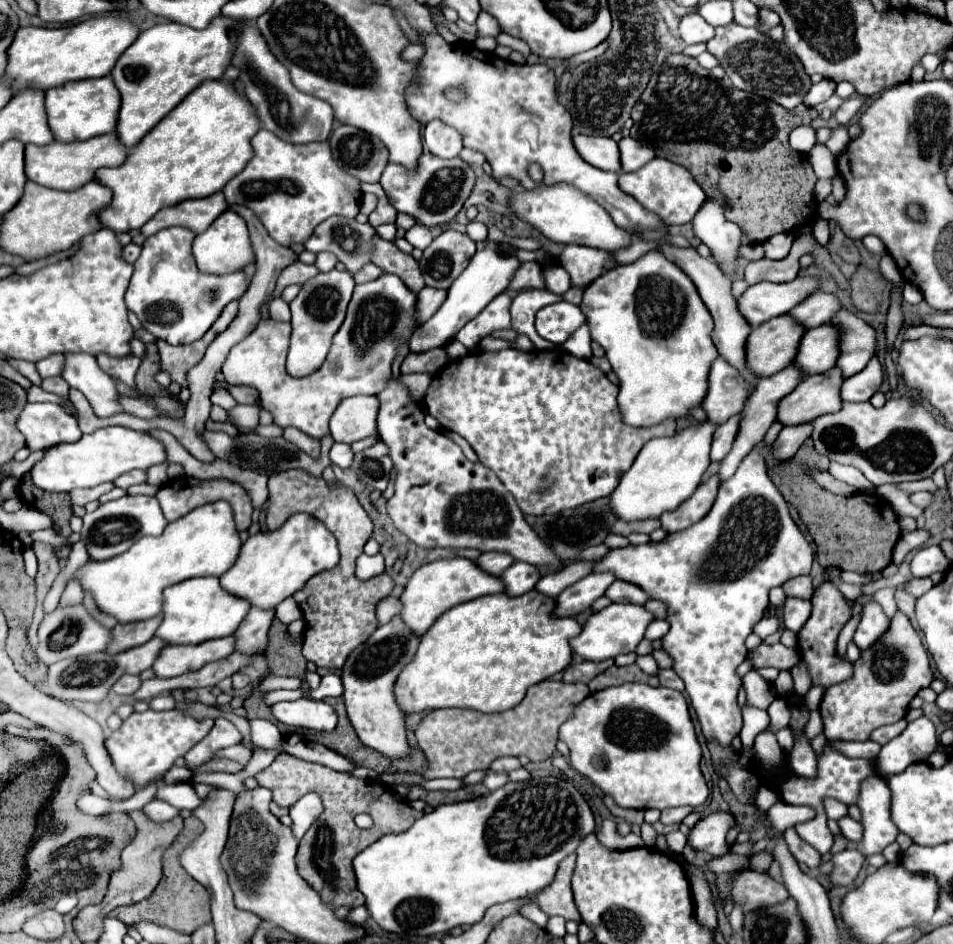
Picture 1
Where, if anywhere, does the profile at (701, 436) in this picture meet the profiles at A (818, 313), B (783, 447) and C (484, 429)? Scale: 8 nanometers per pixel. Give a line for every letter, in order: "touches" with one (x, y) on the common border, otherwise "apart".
A: apart
B: apart
C: touches (636, 457)

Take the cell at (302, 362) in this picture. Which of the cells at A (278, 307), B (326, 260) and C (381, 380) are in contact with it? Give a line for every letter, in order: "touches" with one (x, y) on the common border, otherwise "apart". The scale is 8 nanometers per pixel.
A: touches (290, 311)
B: touches (327, 271)
C: touches (330, 345)

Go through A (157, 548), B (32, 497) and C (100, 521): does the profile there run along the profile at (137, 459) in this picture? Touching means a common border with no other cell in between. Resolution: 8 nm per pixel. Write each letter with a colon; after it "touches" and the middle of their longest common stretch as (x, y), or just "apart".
A: apart
B: touches (44, 489)
C: apart

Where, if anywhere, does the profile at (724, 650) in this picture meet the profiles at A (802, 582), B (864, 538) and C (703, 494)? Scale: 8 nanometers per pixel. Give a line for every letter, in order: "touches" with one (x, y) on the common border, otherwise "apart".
A: touches (794, 577)
B: touches (776, 487)
C: touches (703, 516)

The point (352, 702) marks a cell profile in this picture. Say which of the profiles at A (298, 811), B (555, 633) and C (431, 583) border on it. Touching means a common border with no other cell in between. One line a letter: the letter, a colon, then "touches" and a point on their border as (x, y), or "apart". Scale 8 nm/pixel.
A: apart
B: touches (398, 677)
C: touches (409, 627)

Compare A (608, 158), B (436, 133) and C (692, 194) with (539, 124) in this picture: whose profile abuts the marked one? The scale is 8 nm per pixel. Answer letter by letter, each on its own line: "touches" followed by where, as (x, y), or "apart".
A: touches (587, 161)
B: touches (447, 125)
C: touches (639, 202)

